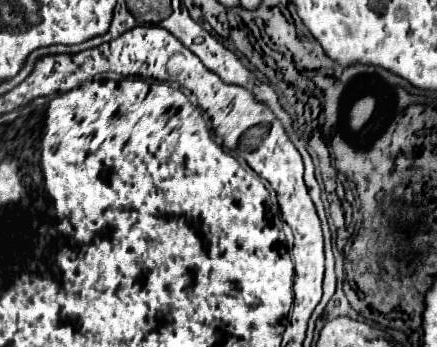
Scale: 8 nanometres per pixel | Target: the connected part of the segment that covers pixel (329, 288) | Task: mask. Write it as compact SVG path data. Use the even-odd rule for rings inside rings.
M311 198L315 208L317 208L317 214L321 218L321 224L323 224L323 234L325 234L325 280L323 280L323 300L321 300L321 308L325 308L325 304L329 302L329 298L333 296L335 292L335 258L333 258L333 250L331 250L331 232L329 232L329 226L327 226L327 218L325 218L325 210L323 210L323 202L321 198Z

